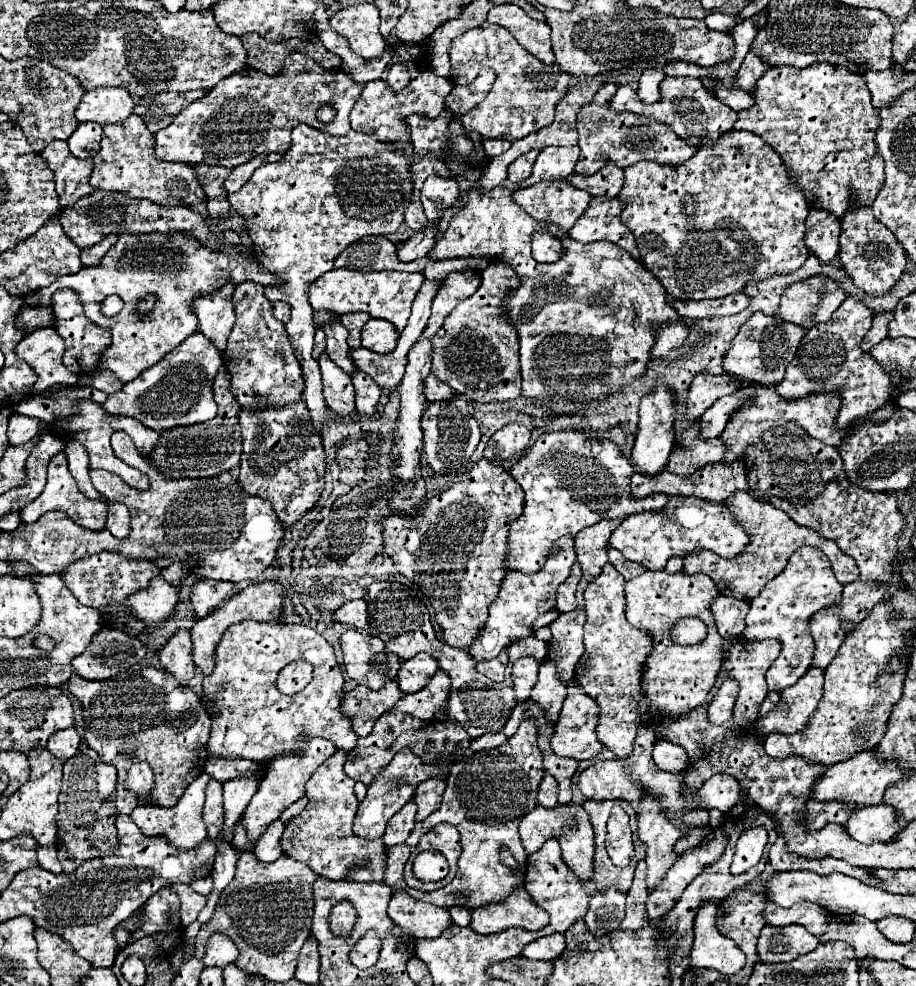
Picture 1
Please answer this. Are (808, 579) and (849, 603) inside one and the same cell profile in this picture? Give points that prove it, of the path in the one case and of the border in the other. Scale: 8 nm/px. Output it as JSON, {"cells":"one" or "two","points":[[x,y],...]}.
{"cells":"two","points":[[810,668],[815,645],[810,635],[809,618],[820,609],[838,603],[843,586]]}

